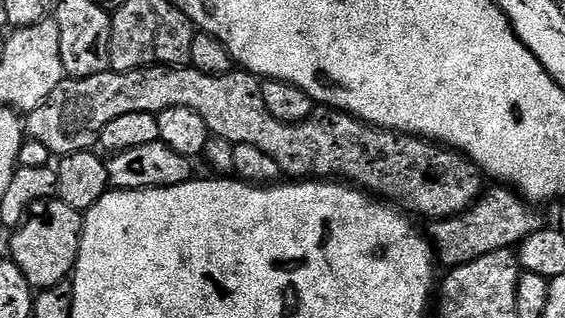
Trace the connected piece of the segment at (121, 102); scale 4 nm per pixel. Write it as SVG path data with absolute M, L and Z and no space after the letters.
M153 66L151 68L136 68L132 72L114 72L106 71L102 74L94 74L90 78L78 78L77 80L65 78L60 85L54 90L54 94L50 94L50 98L46 98L46 102L42 102L42 106L38 106L33 112L27 113L24 120L24 130L27 139L34 142L42 142L42 146L46 146L46 150L52 152L53 157L63 158L74 154L75 152L87 152L95 149L100 142L102 130L106 130L106 122L114 122L114 118L122 118L122 114L146 114L147 112L159 113L167 108L185 108L186 110L194 110L194 114L198 114L198 118L202 118L202 122L206 122L209 133L213 137L216 136L220 140L229 140L229 145L235 146L245 144L246 146L258 146L258 150L262 150L266 154L270 154L270 158L274 158L274 162L278 162L281 173L285 177L291 178L293 181L301 180L326 180L329 182L351 182L355 187L381 199L389 201L396 205L397 208L409 213L415 214L417 217L429 216L429 221L435 222L445 220L450 216L461 216L461 214L471 208L477 200L480 199L486 188L486 177L474 161L463 152L455 152L453 148L446 148L442 144L437 144L431 140L425 140L422 136L411 136L405 132L394 132L391 128L379 128L373 124L368 124L364 120L358 119L357 116L351 116L348 112L343 112L337 108L329 108L320 106L313 111L307 120L298 122L297 124L287 124L286 122L278 122L278 118L274 118L274 114L270 114L270 110L266 110L266 102L262 102L262 90L260 89L261 81L253 76L247 70L233 70L227 72L224 76L211 76L210 74L202 74L198 69L191 66Z

